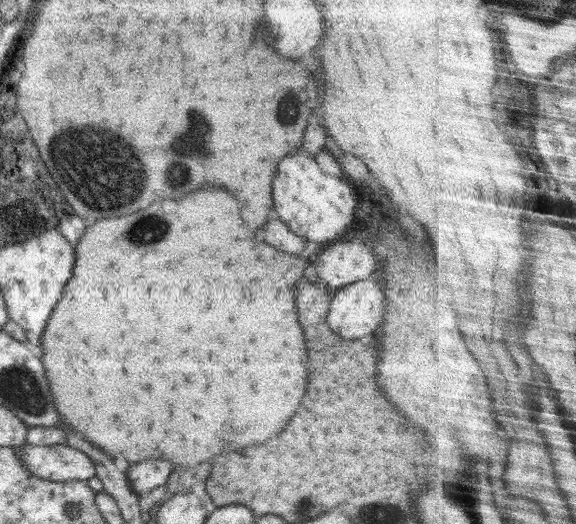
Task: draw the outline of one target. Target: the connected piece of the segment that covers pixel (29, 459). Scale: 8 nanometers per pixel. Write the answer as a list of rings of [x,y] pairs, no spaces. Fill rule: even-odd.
[[[66,444],[18,447],[18,454],[34,476],[52,481],[88,480],[96,475],[96,462]]]

